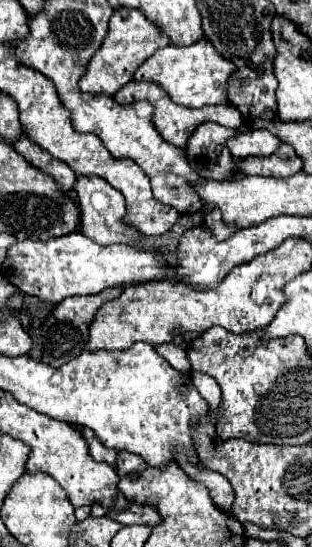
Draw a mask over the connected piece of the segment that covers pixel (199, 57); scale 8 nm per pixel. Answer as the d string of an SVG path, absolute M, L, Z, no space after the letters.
M203 38L199 40L199 44L193 44L187 48L167 46L163 50L157 50L145 64L139 66L139 72L135 72L135 80L157 82L165 88L165 92L173 98L173 102L187 108L203 108L209 104L229 104L227 80L233 70L235 70L235 64L219 56L219 52L211 48L211 42Z

